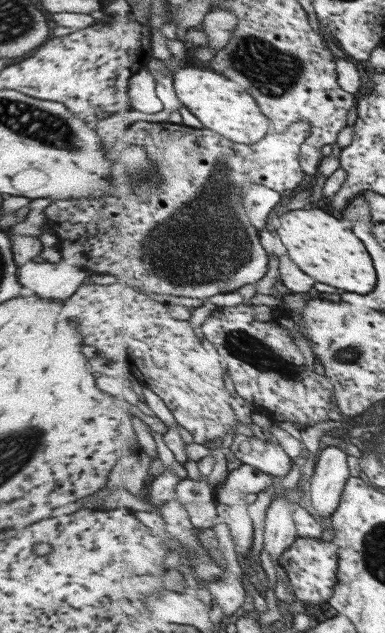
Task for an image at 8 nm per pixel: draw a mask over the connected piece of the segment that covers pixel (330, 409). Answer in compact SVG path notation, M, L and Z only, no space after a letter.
M242 303L220 307L208 316L200 330L204 338L210 340L226 358L233 384L248 402L260 404L272 413L283 415L291 424L298 422L303 427L316 426L328 420L344 420L336 392L326 388L328 384L338 384L338 378L322 378L316 370L312 370L308 366L308 358L296 344L294 334L272 320L258 320L254 305Z

